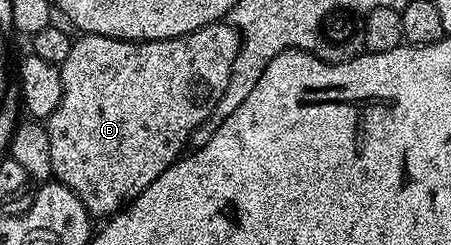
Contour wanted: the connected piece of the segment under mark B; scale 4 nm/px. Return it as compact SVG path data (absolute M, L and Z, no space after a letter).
M228 22L207 24L205 28L199 28L190 34L169 40L115 40L109 36L87 34L73 39L70 55L66 57L64 64L59 65L62 78L62 100L58 102L58 110L54 110L54 114L49 116L46 121L46 127L50 134L50 166L53 177L70 190L74 190L74 194L78 194L78 198L82 202L82 206L86 206L89 216L108 218L121 211L136 197L142 195L150 186L150 182L154 182L154 178L158 178L162 174L162 170L166 170L174 161L180 159L186 145L192 139L192 131L202 122L206 122L206 118L210 118L210 114L216 111L218 102L226 90L226 82L230 82L230 70L234 70L234 58L238 58L239 49L240 34Z

